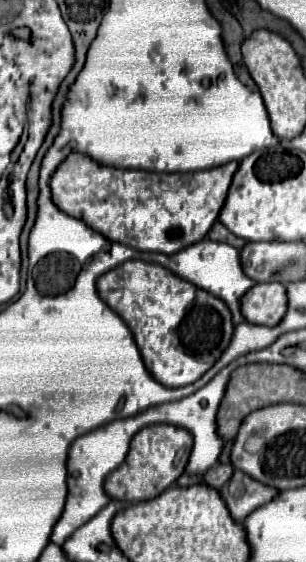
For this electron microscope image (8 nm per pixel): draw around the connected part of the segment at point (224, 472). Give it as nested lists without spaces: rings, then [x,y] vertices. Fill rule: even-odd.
[[[215,464],[211,470],[207,470],[207,474],[205,474],[205,484],[211,484],[213,488],[221,490],[223,484],[231,478],[233,470],[235,470],[233,464]]]

